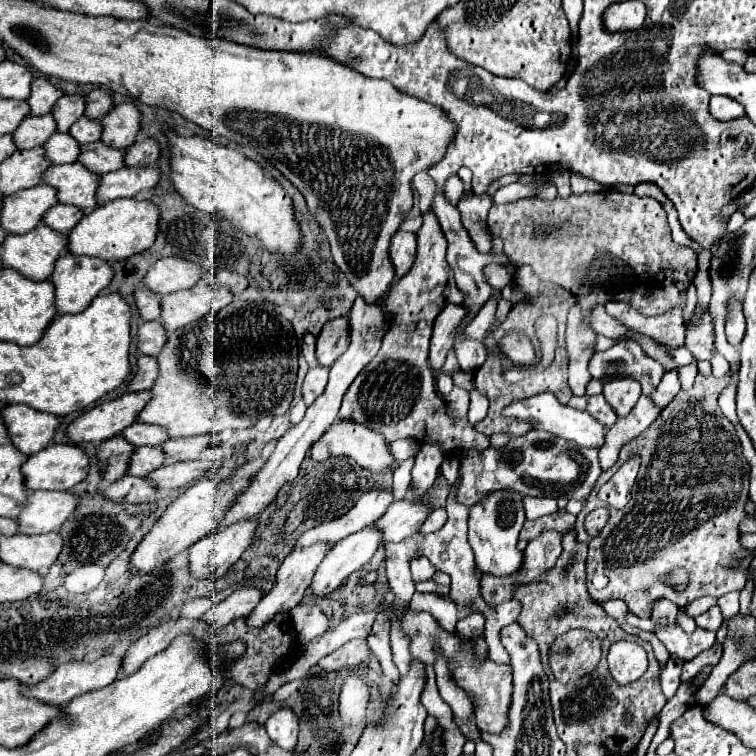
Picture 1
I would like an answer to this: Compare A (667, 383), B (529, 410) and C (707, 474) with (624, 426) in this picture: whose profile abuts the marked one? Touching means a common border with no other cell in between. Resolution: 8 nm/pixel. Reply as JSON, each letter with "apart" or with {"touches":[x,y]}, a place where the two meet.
{"A":{"touches":[655,403]},"B":{"touches":[604,439]},"C":{"touches":[632,439]}}

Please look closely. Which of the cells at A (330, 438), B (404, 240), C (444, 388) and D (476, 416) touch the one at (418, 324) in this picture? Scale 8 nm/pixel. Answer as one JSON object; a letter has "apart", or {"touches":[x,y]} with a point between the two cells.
{"A":{"touches":[367,427]},"B":{"touches":[411,267]},"C":{"touches":[435,389]},"D":{"touches":[469,422]}}

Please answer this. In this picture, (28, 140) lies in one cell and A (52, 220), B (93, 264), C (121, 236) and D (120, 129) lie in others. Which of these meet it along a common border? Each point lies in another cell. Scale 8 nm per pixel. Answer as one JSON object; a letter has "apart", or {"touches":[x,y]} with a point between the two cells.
{"A":"apart","B":"apart","C":"apart","D":"apart"}

